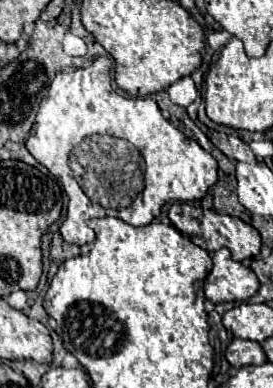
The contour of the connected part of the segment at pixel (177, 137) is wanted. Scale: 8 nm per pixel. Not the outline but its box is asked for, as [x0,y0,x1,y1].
[27,56,217,246]

